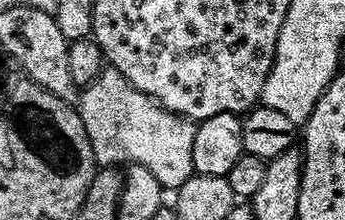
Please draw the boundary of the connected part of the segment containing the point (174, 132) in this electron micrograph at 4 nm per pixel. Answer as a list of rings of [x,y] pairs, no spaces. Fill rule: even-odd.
[[[108,67],[82,89],[77,111],[89,142],[107,162],[123,160],[145,166],[165,190],[178,190],[193,175],[193,134],[196,121],[162,108],[139,92],[118,70]]]

